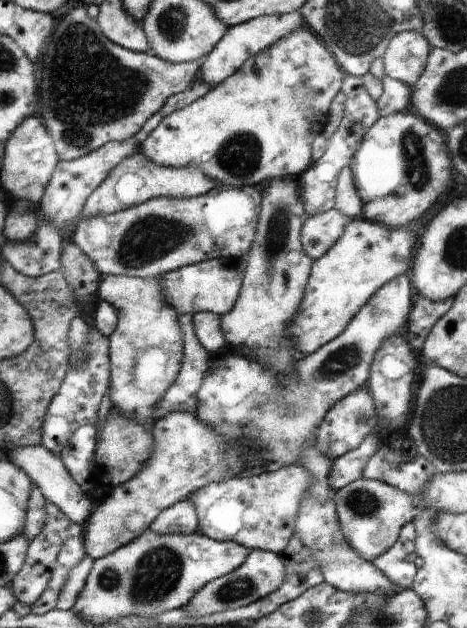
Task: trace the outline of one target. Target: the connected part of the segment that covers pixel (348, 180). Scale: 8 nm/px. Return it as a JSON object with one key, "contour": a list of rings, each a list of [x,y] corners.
{"contour":[[[350,165],[343,167],[337,175],[334,208],[351,219],[355,219],[363,213],[363,201],[357,192]]]}

